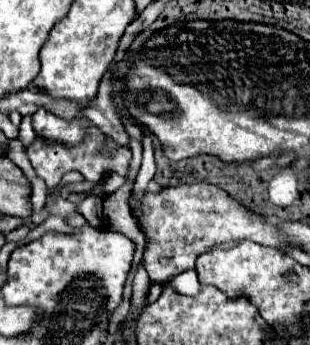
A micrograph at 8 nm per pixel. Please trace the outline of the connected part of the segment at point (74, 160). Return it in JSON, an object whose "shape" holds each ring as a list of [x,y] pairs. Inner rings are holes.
{"shape":[[[94,125],[88,129],[84,141],[80,145],[76,145],[76,147],[66,147],[66,145],[62,145],[58,141],[48,141],[44,137],[36,137],[26,147],[26,151],[28,151],[28,159],[30,159],[32,167],[44,179],[48,189],[58,187],[62,180],[62,175],[68,173],[68,171],[82,173],[86,181],[100,181],[110,171],[116,171],[116,173],[120,173],[124,177],[128,173],[128,165],[130,165],[130,159],[132,159],[132,151],[128,147],[116,145],[106,133],[102,133]],[[106,149],[108,149],[108,155],[104,153]]]}

